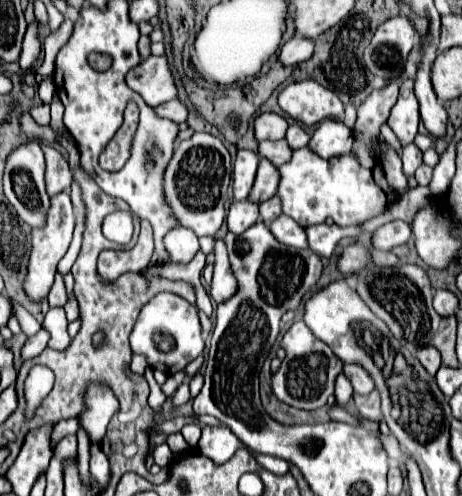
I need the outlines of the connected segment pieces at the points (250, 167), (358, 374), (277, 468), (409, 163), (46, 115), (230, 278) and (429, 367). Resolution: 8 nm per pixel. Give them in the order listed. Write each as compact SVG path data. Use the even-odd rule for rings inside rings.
M239 150L235 156L233 164L233 198L235 200L245 200L247 190L251 190L255 172L257 172L259 156L249 150Z
M343 364L343 374L357 394L369 394L375 388L369 372L365 372L365 368L361 368L359 364Z
M255 454L255 458L257 458L257 462L263 466L263 468L267 468L269 472L273 472L273 474L285 474L285 472L289 472L289 462L287 460L283 460L283 458L277 458L277 456L267 456L267 454Z
M407 144L401 152L401 162L403 162L405 178L413 176L415 170L421 166L421 150L415 144Z
M41 104L37 107L34 107L29 112L33 119L42 126L48 125L50 122L50 105Z
M223 240L215 242L215 270L213 270L213 282L211 282L211 298L219 304L231 298L237 292L237 280L231 272L227 250Z
M425 346L425 348L417 350L417 360L421 362L421 366L423 366L431 376L435 376L435 372L437 372L439 366L441 366L441 354L439 354L437 348L433 348L433 346Z

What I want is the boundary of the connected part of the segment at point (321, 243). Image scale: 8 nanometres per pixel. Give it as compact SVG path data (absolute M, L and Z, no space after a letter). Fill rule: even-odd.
M317 224L317 226L305 228L305 234L307 234L307 244L313 252L317 252L321 258L331 258L337 242L341 238L349 238L349 236L357 234L357 228L355 226L341 228L337 224L333 224L333 226Z

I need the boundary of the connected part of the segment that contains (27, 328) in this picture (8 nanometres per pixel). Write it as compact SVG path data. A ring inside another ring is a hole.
M19 304L19 310L15 312L15 316L17 316L19 326L21 326L21 330L23 330L25 336L33 336L33 334L37 334L41 330L41 324L21 304Z

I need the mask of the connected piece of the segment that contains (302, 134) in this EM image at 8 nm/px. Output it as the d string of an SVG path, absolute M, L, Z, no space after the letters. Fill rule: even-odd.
M293 124L293 126L289 126L289 130L287 130L287 134L285 134L285 140L287 140L289 148L297 150L297 148L307 146L307 142L309 142L309 134L305 132L305 128L303 128L303 126Z

